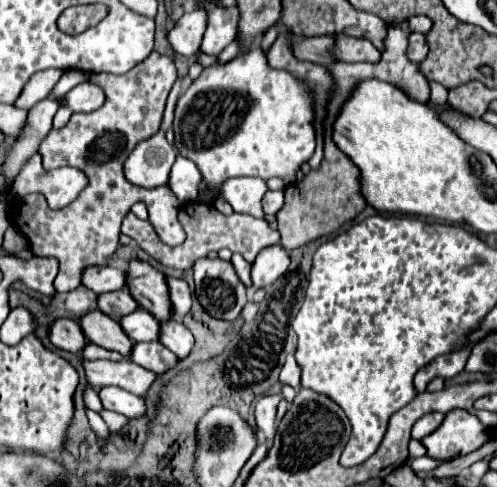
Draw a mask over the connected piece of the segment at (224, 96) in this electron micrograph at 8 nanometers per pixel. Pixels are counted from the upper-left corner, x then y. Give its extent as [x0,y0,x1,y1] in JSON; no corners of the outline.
[173,47,316,193]

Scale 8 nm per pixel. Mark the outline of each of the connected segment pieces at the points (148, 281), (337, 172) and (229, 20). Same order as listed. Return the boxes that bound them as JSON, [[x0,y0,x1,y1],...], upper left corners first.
[[126,259,172,321],[276,135,366,251],[200,1,236,55]]

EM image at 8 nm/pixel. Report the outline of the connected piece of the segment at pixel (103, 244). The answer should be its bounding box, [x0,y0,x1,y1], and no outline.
[10,51,186,293]

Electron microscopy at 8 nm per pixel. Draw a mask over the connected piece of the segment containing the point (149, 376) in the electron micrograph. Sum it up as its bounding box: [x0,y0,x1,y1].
[82,359,156,397]

